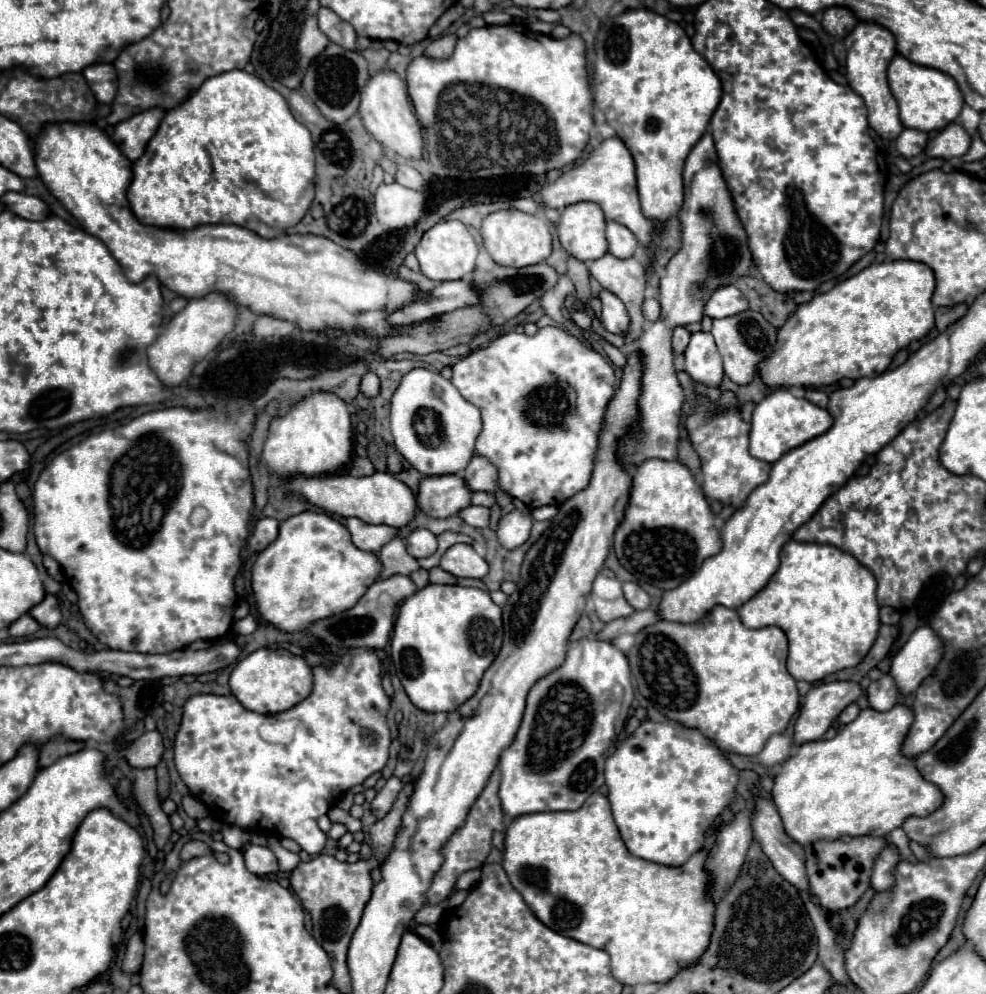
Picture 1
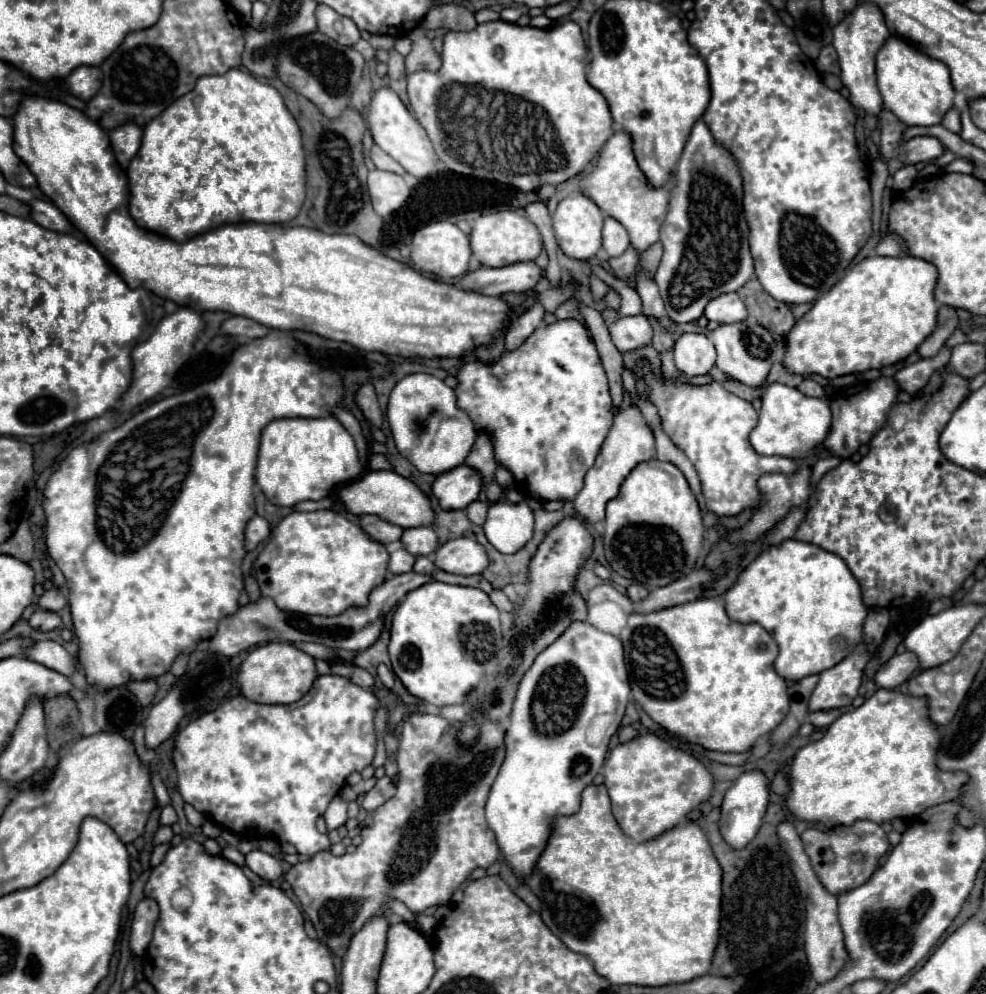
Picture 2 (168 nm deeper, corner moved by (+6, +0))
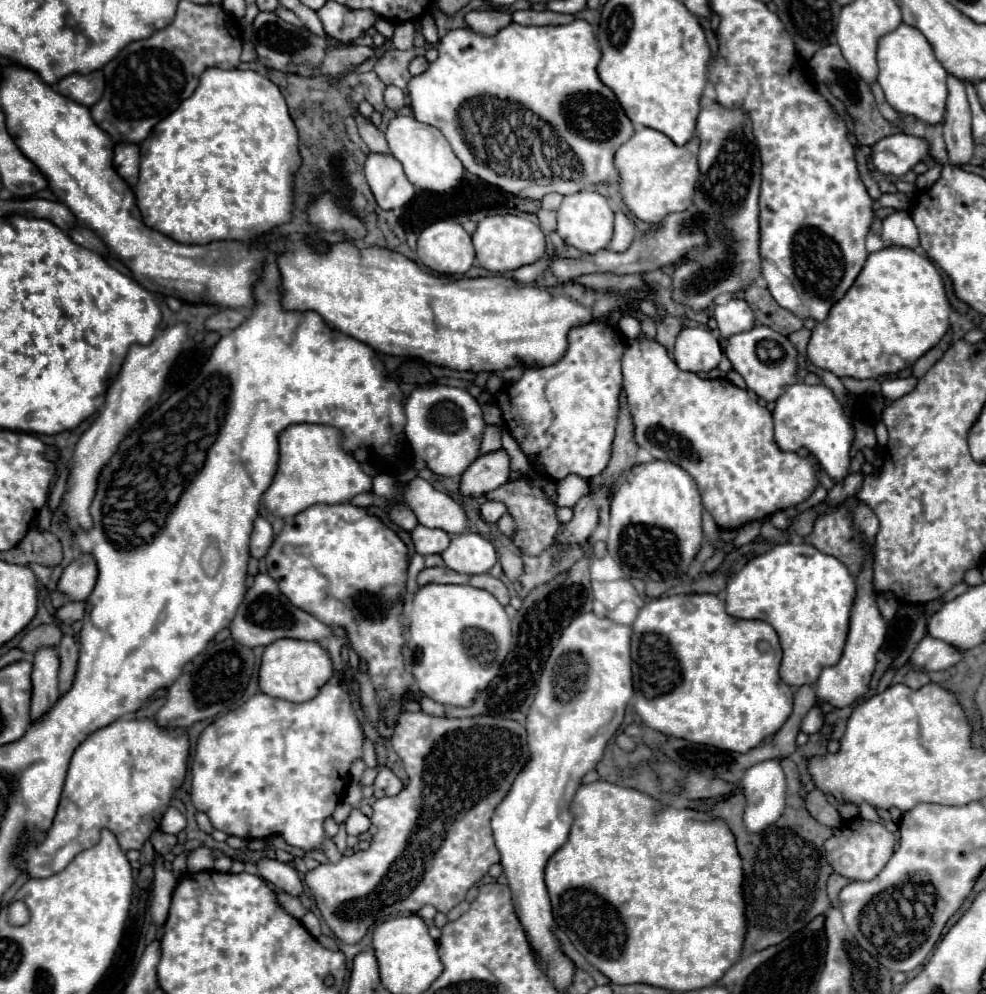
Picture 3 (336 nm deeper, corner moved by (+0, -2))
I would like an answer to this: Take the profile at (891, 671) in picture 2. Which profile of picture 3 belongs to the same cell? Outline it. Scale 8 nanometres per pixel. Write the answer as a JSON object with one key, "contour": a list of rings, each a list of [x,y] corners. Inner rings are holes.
{"contour":[[[929,634],[915,648],[911,662],[923,670],[945,670],[955,666],[963,658],[963,652],[943,640],[931,638]]]}

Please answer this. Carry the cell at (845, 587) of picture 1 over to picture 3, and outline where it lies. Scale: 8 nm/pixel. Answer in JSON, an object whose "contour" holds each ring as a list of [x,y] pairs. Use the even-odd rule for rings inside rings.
{"contour":[[[777,544],[765,554],[753,556],[739,572],[727,580],[727,612],[735,618],[755,618],[769,622],[781,642],[783,660],[779,676],[791,686],[815,684],[825,666],[841,658],[849,612],[853,606],[855,578],[845,564],[827,556],[811,544]]]}

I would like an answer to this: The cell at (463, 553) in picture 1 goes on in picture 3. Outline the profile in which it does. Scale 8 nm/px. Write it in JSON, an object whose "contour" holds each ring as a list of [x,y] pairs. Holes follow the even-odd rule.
{"contour":[[[475,532],[455,536],[441,556],[447,568],[461,574],[485,574],[497,562],[493,544]]]}

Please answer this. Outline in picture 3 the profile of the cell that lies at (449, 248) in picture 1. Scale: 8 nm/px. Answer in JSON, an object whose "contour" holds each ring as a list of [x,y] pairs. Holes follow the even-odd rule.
{"contour":[[[439,220],[427,226],[419,234],[417,256],[427,268],[453,276],[463,276],[475,260],[471,236],[453,220]]]}

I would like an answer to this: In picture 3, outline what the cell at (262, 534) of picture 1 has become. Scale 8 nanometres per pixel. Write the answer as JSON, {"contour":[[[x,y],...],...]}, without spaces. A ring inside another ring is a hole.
{"contour":[[[257,518],[253,524],[253,532],[251,532],[251,556],[253,558],[263,558],[269,550],[269,546],[273,544],[273,530],[271,524],[265,518]]]}

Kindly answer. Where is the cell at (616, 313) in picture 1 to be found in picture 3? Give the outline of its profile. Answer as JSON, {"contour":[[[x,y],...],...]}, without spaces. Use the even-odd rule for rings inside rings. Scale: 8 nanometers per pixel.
{"contour":[[[643,336],[635,338],[629,342],[625,354],[623,354],[623,390],[625,390],[625,396],[627,396],[627,406],[629,406],[629,412],[631,412],[631,418],[633,418],[633,426],[635,426],[635,442],[639,448],[645,448],[651,452],[653,458],[657,460],[669,460],[677,466],[681,466],[699,486],[699,492],[701,492],[701,498],[703,498],[703,506],[705,510],[713,516],[713,520],[717,522],[717,526],[721,530],[739,530],[741,526],[753,522],[753,520],[763,520],[779,510],[787,510],[787,508],[793,508],[793,506],[799,506],[803,504],[813,492],[815,488],[819,486],[817,482],[817,466],[811,462],[811,458],[803,458],[799,456],[797,452],[785,452],[781,450],[777,444],[775,444],[775,438],[773,438],[773,416],[771,412],[757,404],[757,400],[753,400],[749,396],[747,390],[741,390],[737,386],[733,386],[729,380],[723,380],[723,378],[715,378],[715,380],[701,380],[697,374],[693,372],[683,372],[677,368],[677,364],[669,358],[667,350],[655,342],[655,340],[647,340]]]}

